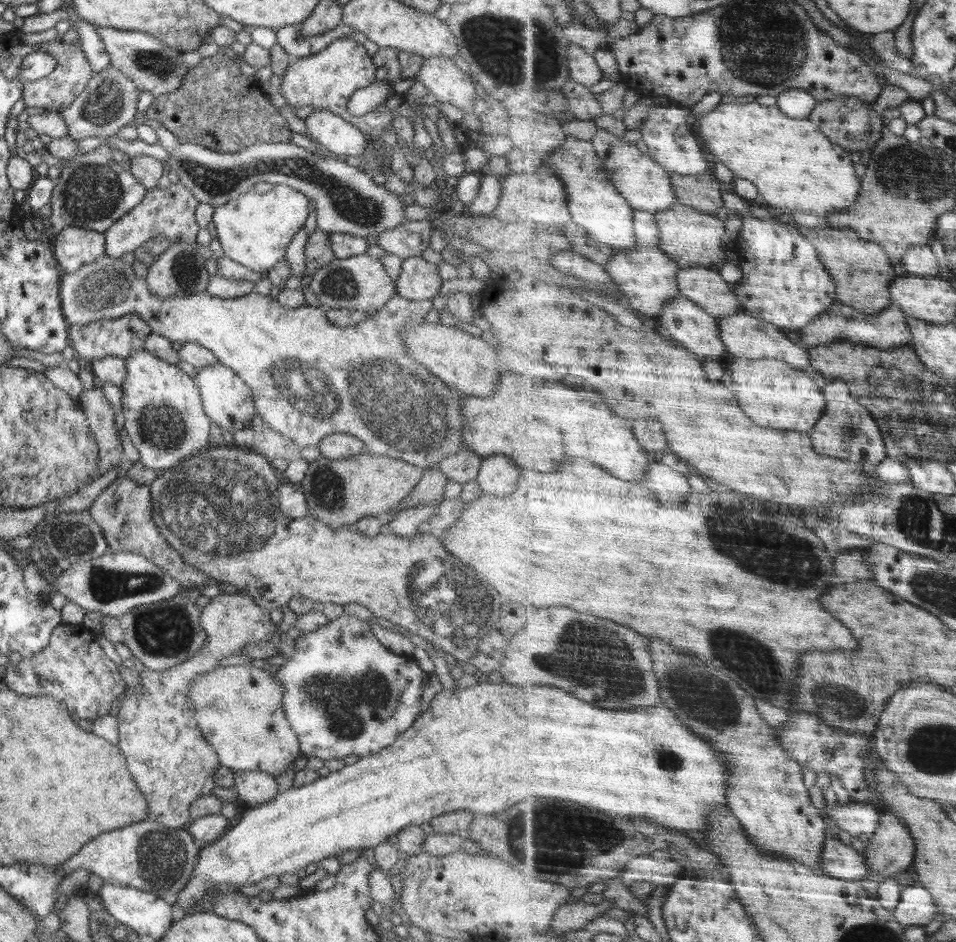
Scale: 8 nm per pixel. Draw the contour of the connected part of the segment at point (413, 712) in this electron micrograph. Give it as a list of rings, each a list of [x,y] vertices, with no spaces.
[[[345,612],[314,631],[296,640],[286,663],[274,672],[274,677],[284,685],[282,710],[298,735],[303,756],[316,756],[324,761],[343,759],[350,754],[365,757],[390,746],[422,711],[420,702],[429,673],[420,669],[416,660],[398,658],[377,640],[366,621],[351,613]]]

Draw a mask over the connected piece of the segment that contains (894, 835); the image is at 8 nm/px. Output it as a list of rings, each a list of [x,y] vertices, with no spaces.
[[[896,813],[884,814],[877,834],[870,839],[871,844],[863,848],[863,854],[871,868],[883,878],[906,874],[914,867],[918,849],[905,818]]]

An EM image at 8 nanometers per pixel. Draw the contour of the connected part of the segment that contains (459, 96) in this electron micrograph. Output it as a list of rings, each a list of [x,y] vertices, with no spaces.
[[[432,56],[422,62],[416,76],[442,103],[452,104],[462,111],[472,111],[476,99],[476,80],[460,70],[453,59]]]

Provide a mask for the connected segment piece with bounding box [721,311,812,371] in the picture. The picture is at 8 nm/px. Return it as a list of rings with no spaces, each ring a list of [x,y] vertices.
[[[740,312],[734,316],[721,318],[722,338],[733,358],[748,358],[751,360],[763,360],[774,358],[789,363],[793,368],[809,371],[812,367],[809,349],[801,343],[792,342],[783,329],[764,319],[750,315],[748,312]]]

